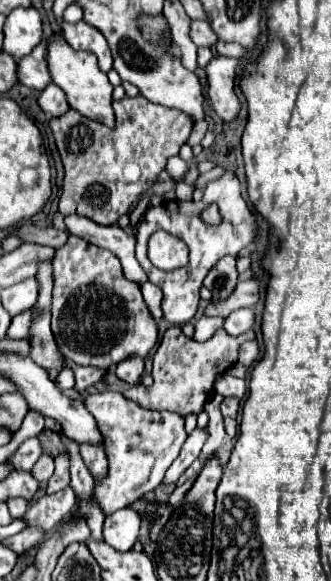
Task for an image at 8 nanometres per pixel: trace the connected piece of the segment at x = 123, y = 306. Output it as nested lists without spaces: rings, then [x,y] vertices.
[[[71,235],[69,241],[57,249],[53,257],[53,319],[51,329],[55,335],[55,343],[59,351],[77,365],[95,365],[107,369],[117,361],[123,361],[129,355],[145,357],[153,345],[157,343],[157,321],[153,319],[151,311],[147,309],[141,289],[137,283],[127,281],[119,259],[81,237]]]

